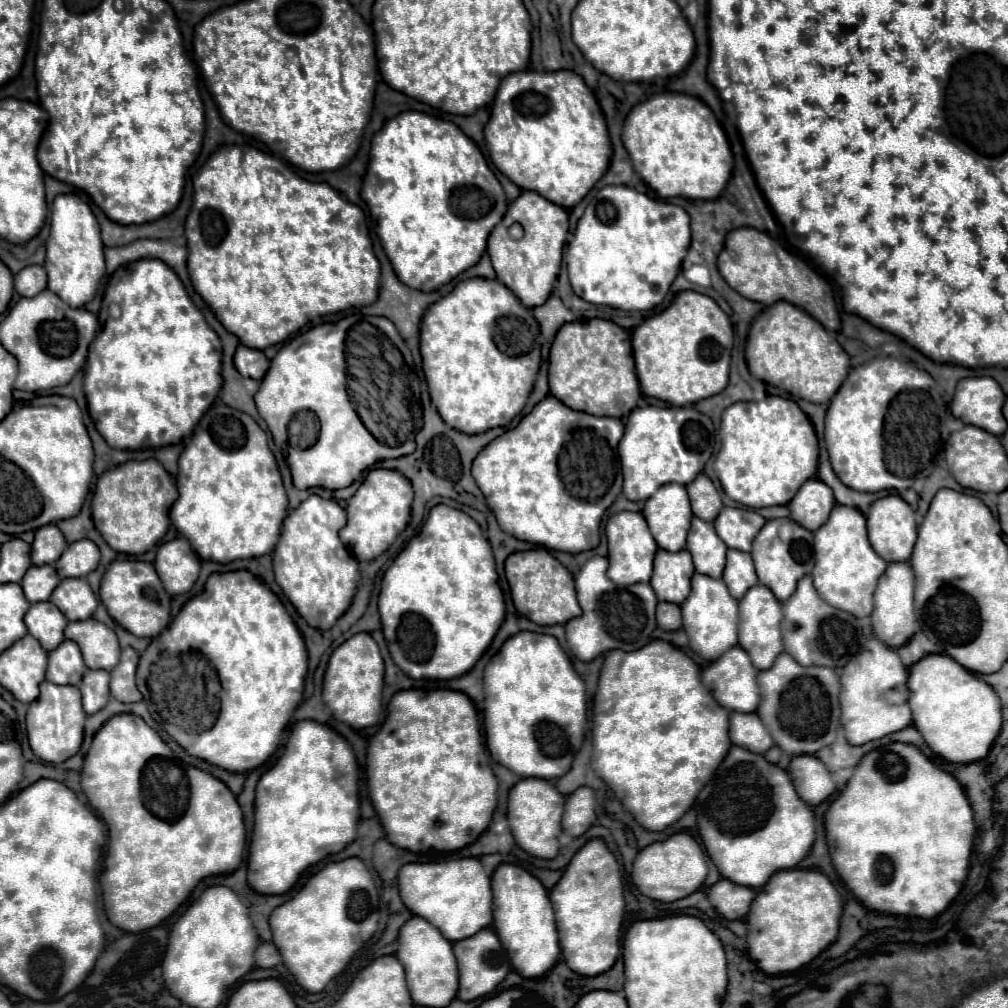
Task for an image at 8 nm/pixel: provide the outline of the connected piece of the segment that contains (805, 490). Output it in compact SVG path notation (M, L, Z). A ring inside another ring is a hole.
M812 478L800 486L788 508L792 512L792 520L814 532L828 520L834 504L836 500L832 498L832 490L828 490L824 482Z

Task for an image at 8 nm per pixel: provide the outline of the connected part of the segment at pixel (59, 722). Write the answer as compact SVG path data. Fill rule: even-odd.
M48 680L40 684L40 696L28 706L26 732L32 752L44 762L64 762L82 746L86 714L80 706L80 690L76 686L56 686Z

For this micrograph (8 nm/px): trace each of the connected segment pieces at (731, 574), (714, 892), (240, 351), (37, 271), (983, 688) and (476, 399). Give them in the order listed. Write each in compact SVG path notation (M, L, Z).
M730 548L726 554L726 568L724 568L722 580L726 582L730 594L736 600L740 600L746 594L746 590L758 582L754 564L752 564L752 556L748 552Z
M724 878L708 890L708 900L724 918L740 920L748 914L748 908L754 900L754 890L746 886L736 886L734 882L728 882Z
M240 344L236 348L236 354L234 354L234 366L244 378L262 380L264 374L268 372L270 362L262 350L252 350L252 348Z
M26 266L14 276L14 288L20 296L36 296L46 288L46 270L42 266Z
M928 654L910 666L908 690L914 726L936 756L956 764L986 758L1002 726L1000 698L986 682L946 654Z
M468 278L468 280L460 282L450 294L446 294L444 298L440 298L432 306L428 306L428 310L422 316L422 324L420 324L420 354L422 354L422 368L424 368L426 382L428 382L430 398L432 398L432 404L436 406L438 414L442 416L442 420L448 426L452 426L452 428L456 428L464 434L480 434L480 432L486 432L490 428L510 424L510 420L522 412L522 408L528 400L528 394L534 386L534 380L536 380L536 374L538 374L538 368L540 368L540 342L538 340L540 340L540 330L538 330L538 322L532 316L532 310L522 306L520 300L496 278L494 280Z

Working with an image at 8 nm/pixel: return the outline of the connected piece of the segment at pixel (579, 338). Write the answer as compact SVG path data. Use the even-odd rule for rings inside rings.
M582 320L562 326L550 348L550 394L574 410L622 418L636 408L640 386L634 372L630 334L610 320Z

